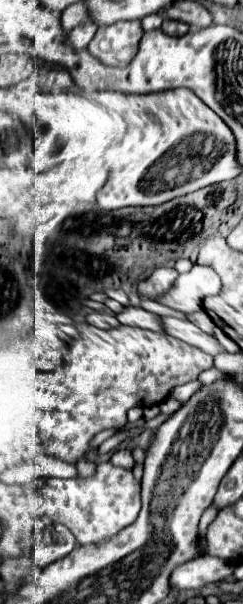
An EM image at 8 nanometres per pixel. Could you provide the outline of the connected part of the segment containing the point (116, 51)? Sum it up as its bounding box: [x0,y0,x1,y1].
[89,20,141,68]

